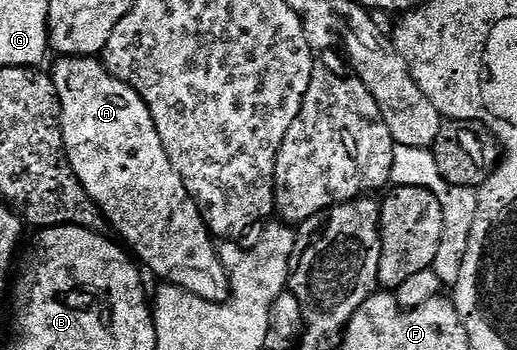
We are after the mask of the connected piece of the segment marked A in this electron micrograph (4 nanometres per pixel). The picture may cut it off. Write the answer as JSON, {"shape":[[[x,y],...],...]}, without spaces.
{"shape":[[[62,56],[56,61],[58,62],[50,75],[57,90],[63,150],[81,186],[88,192],[89,198],[101,208],[111,229],[114,228],[120,234],[119,239],[127,247],[133,247],[130,247],[130,250],[137,261],[144,262],[162,278],[161,281],[178,286],[209,302],[227,301],[230,281],[218,256],[217,245],[198,206],[190,197],[179,174],[172,168],[143,98],[126,82],[112,77],[97,57]]]}

